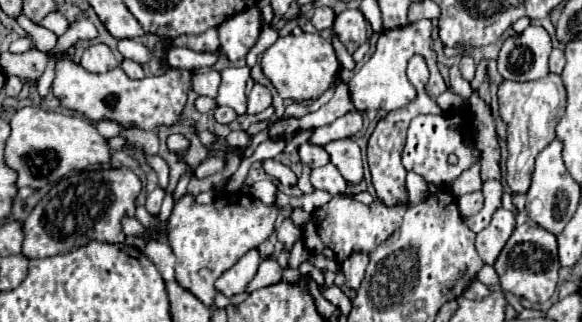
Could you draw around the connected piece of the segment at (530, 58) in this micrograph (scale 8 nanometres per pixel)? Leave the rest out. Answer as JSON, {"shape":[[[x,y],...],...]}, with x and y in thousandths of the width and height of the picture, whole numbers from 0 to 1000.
{"shape":[[[911,75],[897,106],[873,112],[859,149],[856,168],[856,224],[869,248],[887,248],[887,255],[907,255],[921,242],[935,242],[942,230],[942,174],[948,161],[948,124],[945,106],[931,81]]]}

